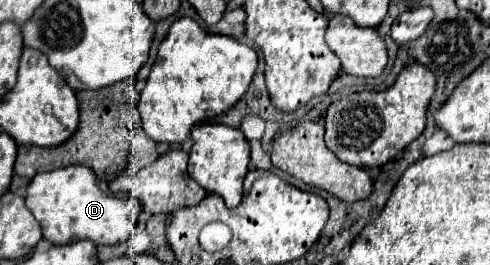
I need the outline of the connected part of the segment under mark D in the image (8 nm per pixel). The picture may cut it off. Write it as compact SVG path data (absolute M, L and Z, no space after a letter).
M75 165L75 167L65 167L49 173L37 173L27 189L27 207L33 213L33 217L41 223L43 227L43 237L51 241L53 245L65 245L81 239L89 239L95 245L121 245L133 235L133 227L137 217L143 211L143 205L139 201L133 201L129 195L113 195L107 187L105 181L97 179L95 173L89 167Z

